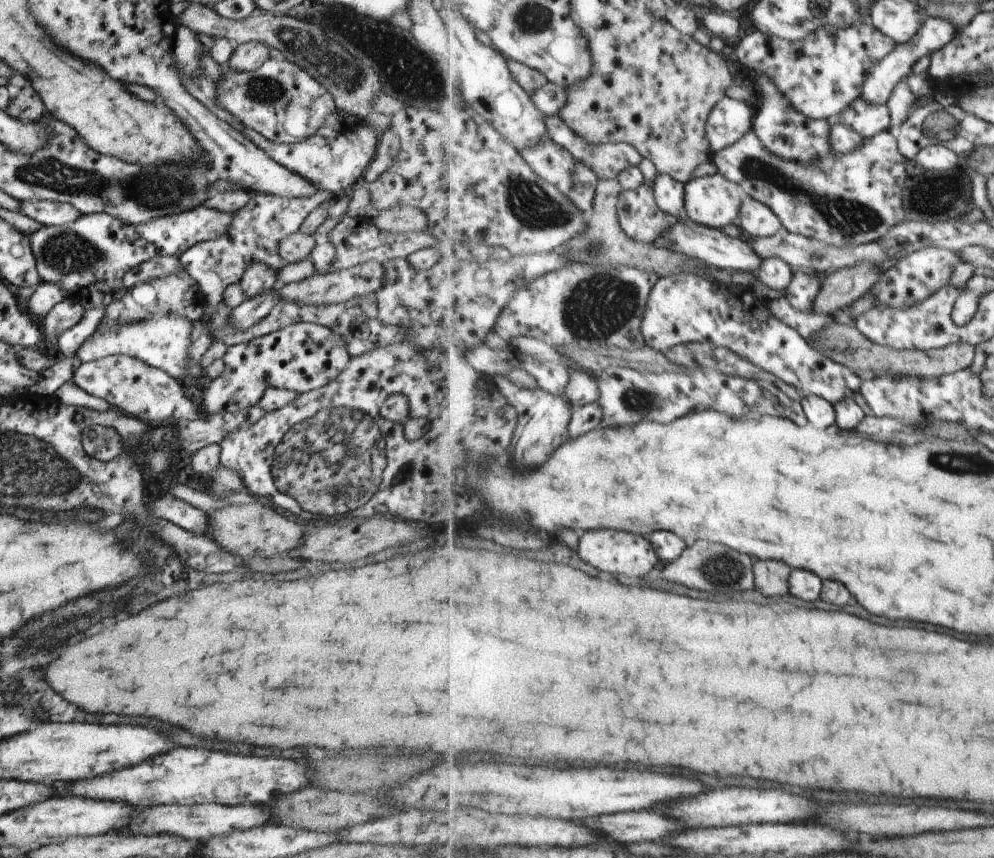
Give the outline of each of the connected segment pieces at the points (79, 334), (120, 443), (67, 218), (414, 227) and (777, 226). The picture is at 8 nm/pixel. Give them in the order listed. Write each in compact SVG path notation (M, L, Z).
M93 307L89 310L83 311L81 320L74 324L71 328L60 333L56 338L55 343L57 348L65 357L75 359L78 348L84 343L86 338L94 334L100 323L102 312L105 309L100 307Z
M103 425L88 427L82 432L80 443L87 456L101 462L113 460L126 447L119 430Z
M19 201L18 207L21 214L47 226L67 224L81 215L68 204L55 201Z
M394 207L381 210L377 216L369 218L377 230L391 235L403 235L412 231L423 231L427 226L425 214L414 207Z
M746 194L743 195L739 219L738 224L748 238L773 237L784 227L769 206Z

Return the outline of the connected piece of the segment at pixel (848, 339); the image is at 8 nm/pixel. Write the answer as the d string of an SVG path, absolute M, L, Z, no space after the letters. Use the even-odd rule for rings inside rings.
M833 321L831 326L821 330L819 346L812 346L838 363L851 367L853 370L871 370L875 374L896 373L897 375L917 375L922 378L940 377L968 369L975 360L975 346L965 343L954 343L944 348L931 351L899 351L881 344L873 344L859 332L856 326L845 326Z

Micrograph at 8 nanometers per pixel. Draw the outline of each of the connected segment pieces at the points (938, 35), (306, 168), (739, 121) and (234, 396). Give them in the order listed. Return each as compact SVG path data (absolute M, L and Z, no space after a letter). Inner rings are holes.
M928 16L925 20L925 24L921 26L919 32L917 32L913 40L909 40L907 44L900 44L891 52L881 63L878 63L872 72L867 76L864 83L862 94L860 95L867 104L871 106L887 105L889 98L893 95L893 90L897 87L897 84L907 78L913 71L913 66L925 58L925 56L931 57L933 52L941 50L955 38L957 32L957 26L953 26L949 20L944 20L943 17Z
M337 112L334 116L327 117L311 136L290 145L272 143L261 138L261 135L251 142L273 162L289 172L298 174L317 191L339 192L347 189L362 176L363 170L374 156L375 144L378 140L378 135L363 118L360 122L353 122L353 117Z
M723 98L709 114L707 124L707 138L713 157L752 130L755 117L756 112L753 114L753 108L745 101Z
M303 321L251 339L249 342L227 347L222 357L223 370L213 380L204 381L200 404L197 406L207 415L223 415L256 405L267 387L293 391L298 395L321 388L346 367L351 356L346 347L347 343L343 338L327 327Z

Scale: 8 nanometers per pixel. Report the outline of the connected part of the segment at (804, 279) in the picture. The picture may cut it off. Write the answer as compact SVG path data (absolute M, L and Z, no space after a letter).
M797 269L785 296L795 310L813 312L816 310L815 300L820 294L821 288L821 282L819 282L817 274Z

